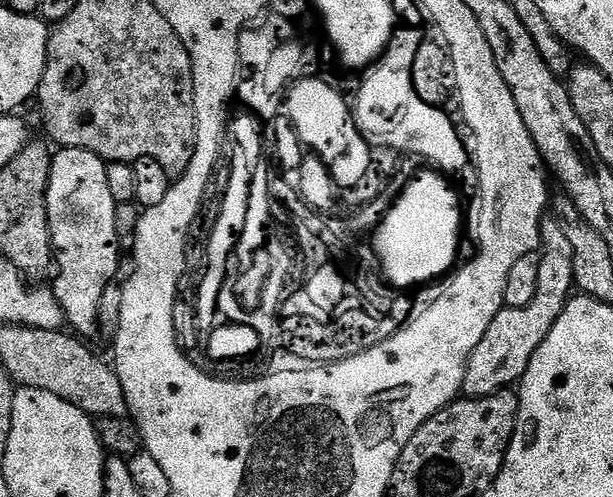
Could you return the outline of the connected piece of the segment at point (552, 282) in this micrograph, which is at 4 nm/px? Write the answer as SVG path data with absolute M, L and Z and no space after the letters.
M543 217L540 240L540 277L536 297L529 304L524 304L524 308L506 306L495 316L492 324L488 324L484 340L476 344L466 365L462 394L467 398L483 398L521 383L532 356L536 356L536 348L544 344L548 332L552 332L552 324L560 320L560 312L564 312L575 293L571 242L555 217Z

